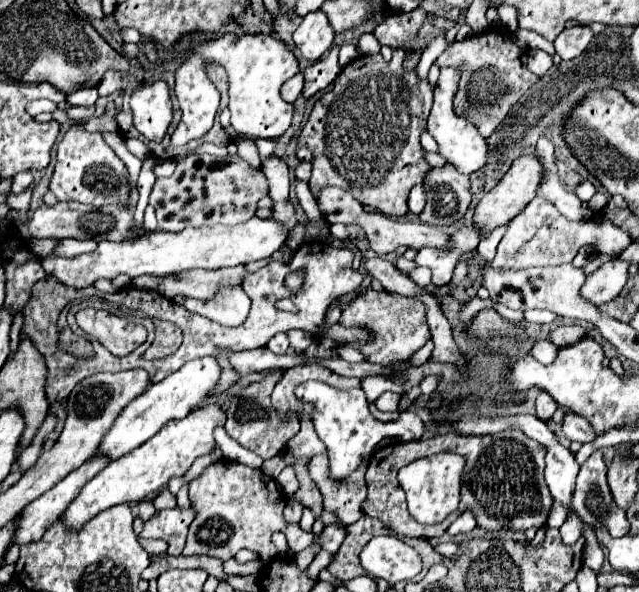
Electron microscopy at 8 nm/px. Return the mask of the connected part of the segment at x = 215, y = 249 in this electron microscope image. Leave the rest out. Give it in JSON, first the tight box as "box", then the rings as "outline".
{"box":[41,157,287,289],"outline":[[[153,157],[143,161],[141,172],[137,181],[139,200],[134,212],[137,232],[148,232],[139,237],[137,241],[101,241],[93,253],[85,253],[73,259],[65,257],[47,257],[41,261],[47,275],[55,275],[61,283],[81,289],[87,285],[93,285],[95,279],[105,277],[113,279],[119,273],[133,277],[139,275],[173,275],[189,269],[219,269],[219,267],[231,267],[239,263],[251,263],[271,257],[277,249],[285,245],[287,239],[287,227],[269,217],[251,217],[249,221],[241,225],[213,225],[213,227],[189,227],[177,233],[171,231],[150,231],[144,226],[144,211],[148,206],[149,196],[152,191],[156,176],[153,172],[155,162]]]}

